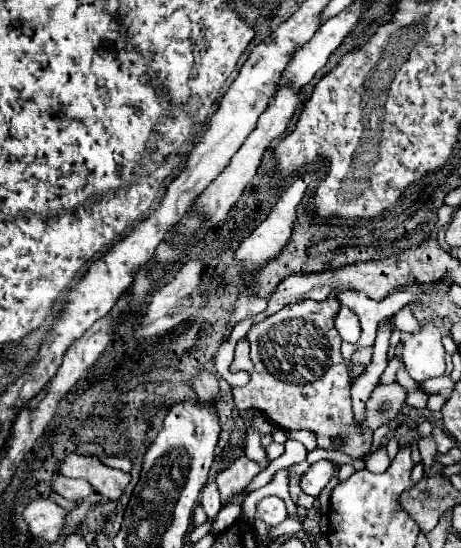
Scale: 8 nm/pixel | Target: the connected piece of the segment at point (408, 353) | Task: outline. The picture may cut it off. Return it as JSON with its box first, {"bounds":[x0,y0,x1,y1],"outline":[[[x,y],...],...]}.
{"bounds":[403,319,445,383],"outline":[[[431,319],[419,323],[419,329],[415,333],[409,333],[403,339],[403,363],[417,383],[423,383],[427,379],[433,379],[445,373],[445,349],[441,343],[441,331]]]}

